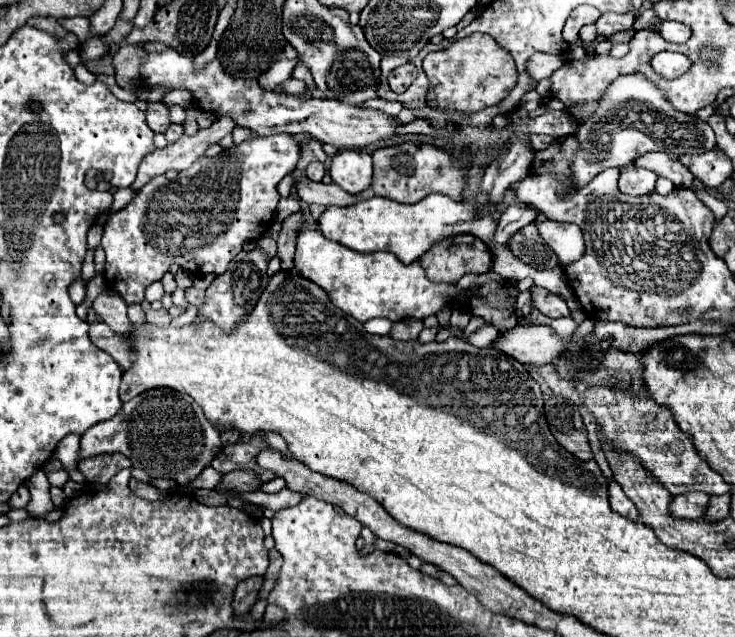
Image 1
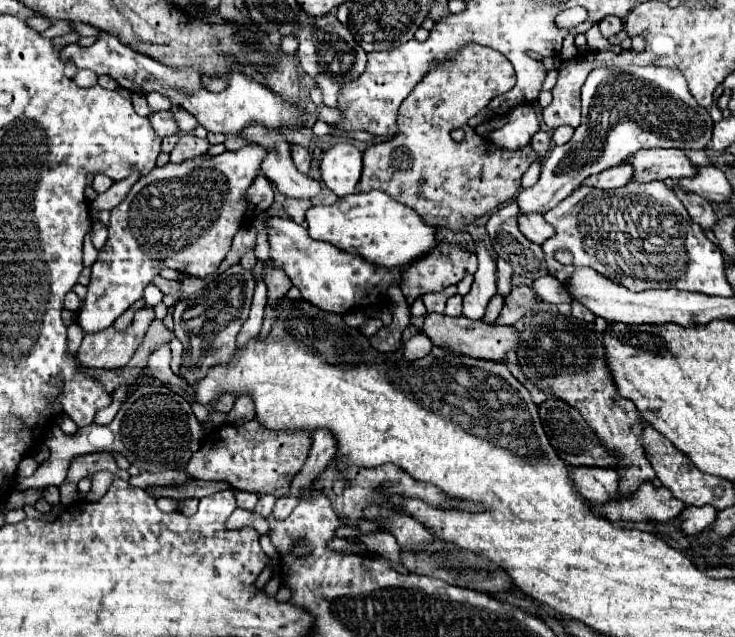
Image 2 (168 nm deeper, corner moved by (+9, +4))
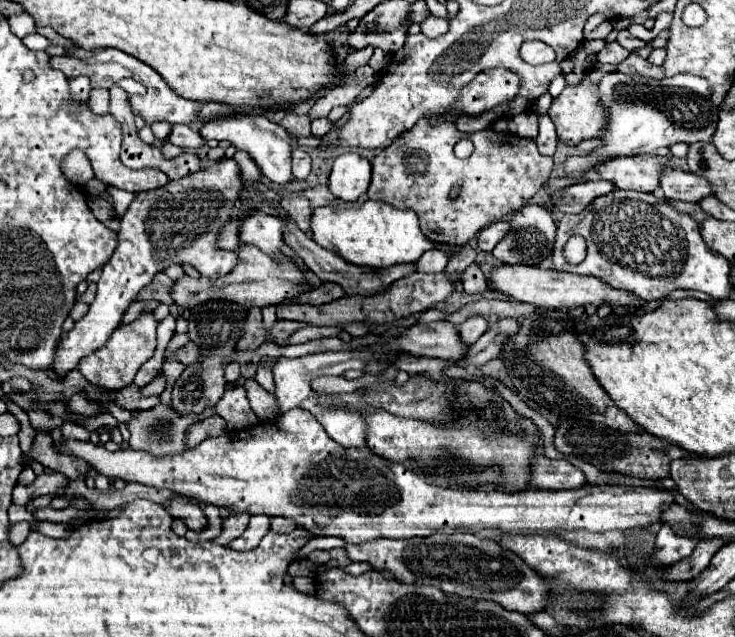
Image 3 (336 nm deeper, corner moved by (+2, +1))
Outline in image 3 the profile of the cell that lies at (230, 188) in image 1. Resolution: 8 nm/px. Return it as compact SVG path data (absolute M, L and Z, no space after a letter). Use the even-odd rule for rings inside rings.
M223 159L211 169L201 169L179 181L137 193L127 213L121 217L119 245L111 261L103 267L97 283L97 297L91 303L87 315L75 323L75 327L57 345L57 365L53 365L55 379L67 377L79 361L107 343L111 333L121 325L121 317L135 301L137 293L151 283L153 275L161 269L177 263L193 265L203 277L221 277L229 273L237 263L235 251L221 251L215 247L217 233L235 213L239 205L239 165L233 159Z

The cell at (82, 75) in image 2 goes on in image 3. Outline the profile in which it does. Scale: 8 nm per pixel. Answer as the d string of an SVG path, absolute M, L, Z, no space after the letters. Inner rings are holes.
M93 89L89 97L89 109L97 115L109 113L109 91L105 89Z

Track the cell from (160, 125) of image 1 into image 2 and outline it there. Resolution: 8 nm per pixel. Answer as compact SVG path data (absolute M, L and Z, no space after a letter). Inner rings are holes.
M158 110L158 112L152 112L152 114L148 116L148 120L150 120L154 132L156 132L158 136L162 136L162 138L164 138L164 136L170 136L170 134L174 134L174 132L178 132L176 122L172 120L172 112Z

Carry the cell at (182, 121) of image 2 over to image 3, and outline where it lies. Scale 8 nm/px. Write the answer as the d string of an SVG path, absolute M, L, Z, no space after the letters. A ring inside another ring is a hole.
M229 115L229 117L219 117L213 121L207 121L201 127L201 137L205 141L215 139L215 141L231 141L237 149L245 151L251 155L259 171L271 179L273 183L289 183L293 179L291 175L291 135L277 123L271 123L263 115Z

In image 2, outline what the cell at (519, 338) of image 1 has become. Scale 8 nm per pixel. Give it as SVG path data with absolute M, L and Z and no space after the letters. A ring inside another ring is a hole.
M426 314L422 334L426 334L436 346L448 346L456 354L466 354L472 358L486 358L486 360L504 360L504 354L510 350L518 350L518 342L522 332L514 326L500 326L500 324L484 324L482 320L468 320L464 316L450 318L444 314Z

